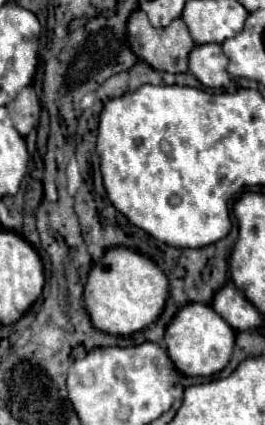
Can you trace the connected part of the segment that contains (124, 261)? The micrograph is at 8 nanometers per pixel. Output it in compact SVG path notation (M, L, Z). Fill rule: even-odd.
M109 248L103 258L91 268L85 284L85 308L95 328L107 334L133 334L147 328L161 314L169 292L167 276L159 266L129 248Z

